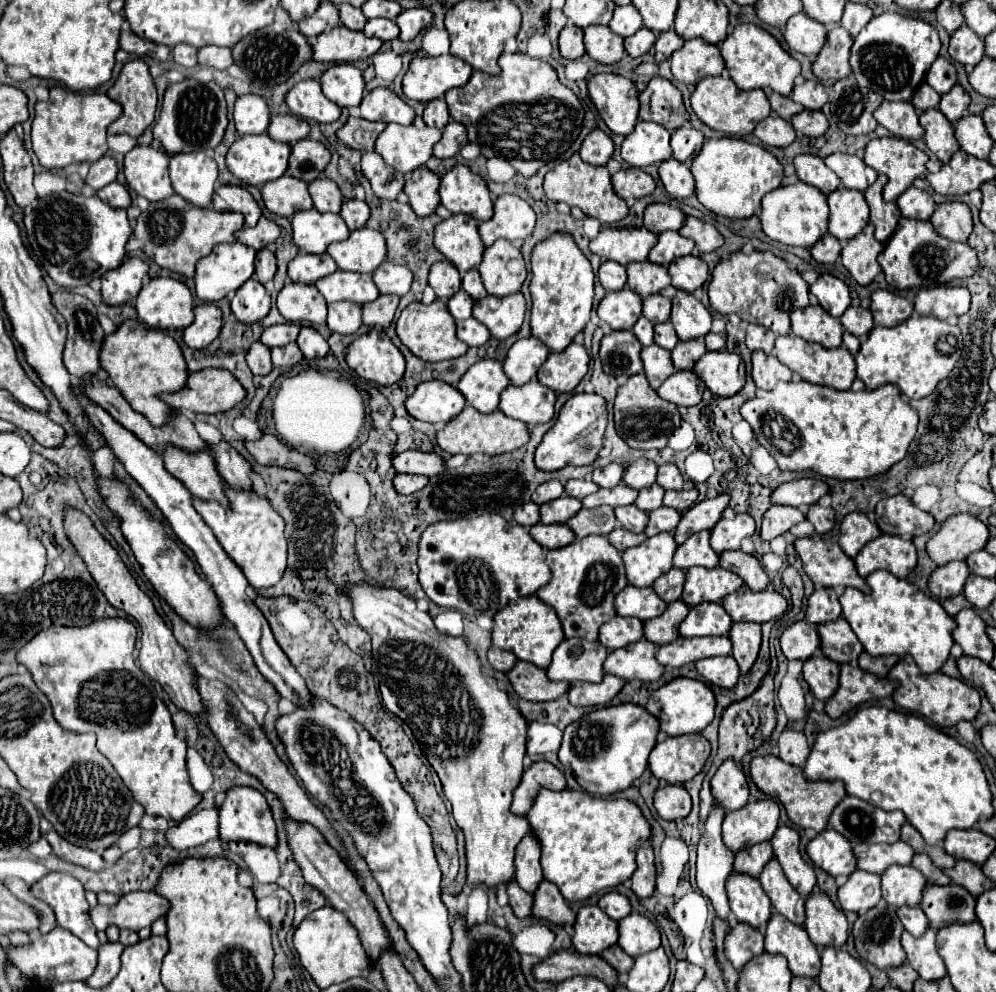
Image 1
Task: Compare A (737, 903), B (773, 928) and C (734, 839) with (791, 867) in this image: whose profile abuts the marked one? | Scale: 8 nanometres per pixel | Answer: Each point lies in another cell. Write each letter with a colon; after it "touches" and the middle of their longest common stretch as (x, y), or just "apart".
A: apart
B: apart
C: touches (774, 833)

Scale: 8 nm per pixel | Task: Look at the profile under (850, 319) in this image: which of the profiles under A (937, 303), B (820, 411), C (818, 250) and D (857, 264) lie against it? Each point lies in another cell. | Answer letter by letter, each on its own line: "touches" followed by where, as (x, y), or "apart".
A: apart
B: apart
C: apart
D: apart

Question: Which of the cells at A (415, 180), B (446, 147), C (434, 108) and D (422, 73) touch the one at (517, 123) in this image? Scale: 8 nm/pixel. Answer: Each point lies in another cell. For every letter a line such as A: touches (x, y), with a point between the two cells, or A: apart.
A: apart
B: touches (463, 126)
C: touches (447, 107)
D: touches (459, 85)

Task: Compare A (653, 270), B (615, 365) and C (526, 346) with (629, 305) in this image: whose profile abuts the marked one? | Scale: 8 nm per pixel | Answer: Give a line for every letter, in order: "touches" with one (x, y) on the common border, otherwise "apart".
A: touches (634, 291)
B: touches (622, 329)
C: apart

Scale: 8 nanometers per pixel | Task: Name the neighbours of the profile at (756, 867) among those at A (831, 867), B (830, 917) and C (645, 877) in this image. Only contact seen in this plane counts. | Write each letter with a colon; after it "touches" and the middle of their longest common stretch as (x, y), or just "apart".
A: apart
B: apart
C: apart

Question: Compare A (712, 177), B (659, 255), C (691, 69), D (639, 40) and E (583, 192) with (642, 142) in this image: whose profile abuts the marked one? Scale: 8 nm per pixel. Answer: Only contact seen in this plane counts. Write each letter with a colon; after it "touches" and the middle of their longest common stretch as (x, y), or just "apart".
A: apart
B: apart
C: apart
D: apart
E: apart

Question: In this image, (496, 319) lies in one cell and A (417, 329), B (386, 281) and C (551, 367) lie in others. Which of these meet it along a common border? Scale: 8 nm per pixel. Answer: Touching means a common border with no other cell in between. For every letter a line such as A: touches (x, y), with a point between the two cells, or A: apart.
A: apart
B: apart
C: apart

